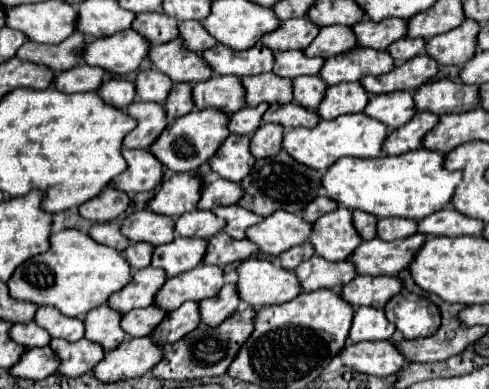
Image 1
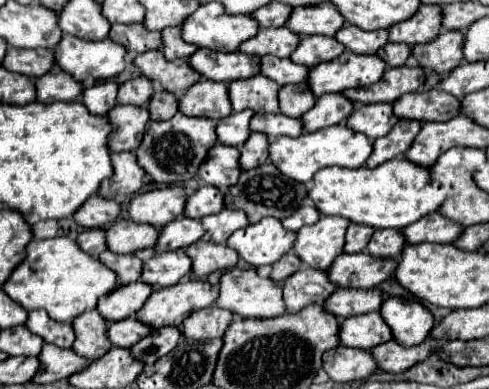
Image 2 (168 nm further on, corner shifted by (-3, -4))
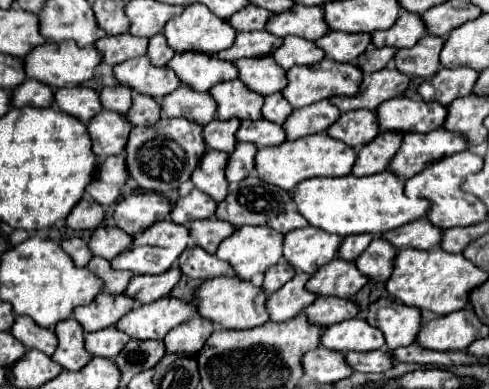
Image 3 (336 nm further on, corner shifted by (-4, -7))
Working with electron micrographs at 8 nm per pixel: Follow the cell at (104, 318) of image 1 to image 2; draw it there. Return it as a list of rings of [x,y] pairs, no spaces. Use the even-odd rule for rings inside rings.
[[[89,310],[73,320],[75,330],[75,352],[89,360],[97,360],[107,354],[113,344],[107,340],[107,320],[97,310]]]

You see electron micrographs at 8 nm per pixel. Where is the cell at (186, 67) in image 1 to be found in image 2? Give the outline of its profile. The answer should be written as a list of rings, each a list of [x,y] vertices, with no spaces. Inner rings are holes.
[[[151,50],[151,52],[143,52],[133,60],[135,66],[141,68],[141,74],[147,76],[153,82],[159,82],[165,90],[181,96],[181,92],[185,92],[191,84],[199,82],[199,72],[191,72],[191,68],[187,68],[187,60],[177,58],[173,62],[165,60],[163,52],[159,50]]]

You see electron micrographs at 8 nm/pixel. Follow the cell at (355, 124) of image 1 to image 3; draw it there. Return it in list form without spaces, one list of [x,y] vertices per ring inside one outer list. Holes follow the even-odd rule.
[[[324,133],[306,135],[296,141],[284,141],[276,147],[258,149],[254,159],[254,169],[264,183],[272,183],[284,191],[292,191],[300,181],[310,177],[344,177],[350,175],[352,163],[356,161],[356,151],[342,141],[330,139]]]

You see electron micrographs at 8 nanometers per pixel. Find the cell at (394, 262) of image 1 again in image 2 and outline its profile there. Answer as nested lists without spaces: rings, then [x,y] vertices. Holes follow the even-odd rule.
[[[367,252],[341,254],[327,274],[339,288],[375,288],[395,272],[397,264],[397,258],[375,258]]]

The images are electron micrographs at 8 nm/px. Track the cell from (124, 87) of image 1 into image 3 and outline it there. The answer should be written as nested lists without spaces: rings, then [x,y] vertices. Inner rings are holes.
[[[62,87],[54,93],[54,103],[60,111],[88,123],[96,113],[102,111],[98,93],[88,87]]]

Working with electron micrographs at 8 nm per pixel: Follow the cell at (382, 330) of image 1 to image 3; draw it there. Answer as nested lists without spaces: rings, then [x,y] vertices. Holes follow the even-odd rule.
[[[348,319],[322,331],[320,345],[332,351],[374,351],[384,345],[384,335],[364,319]]]

